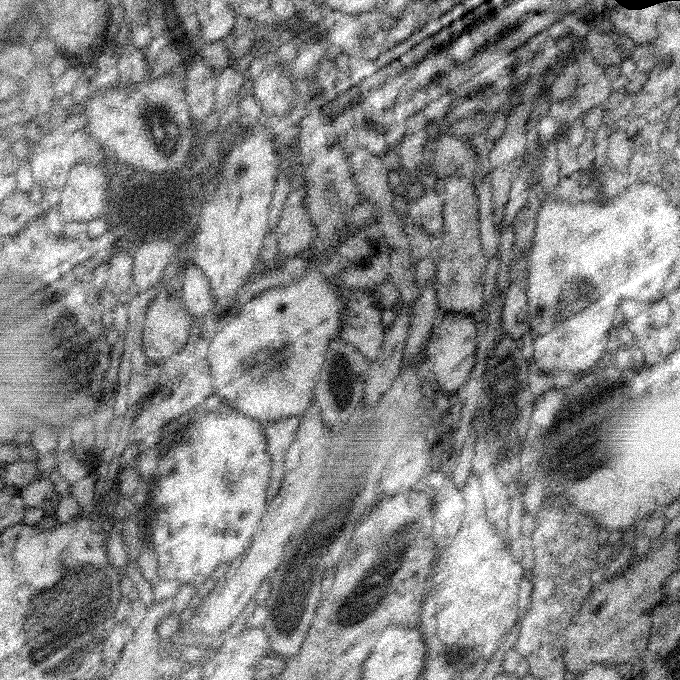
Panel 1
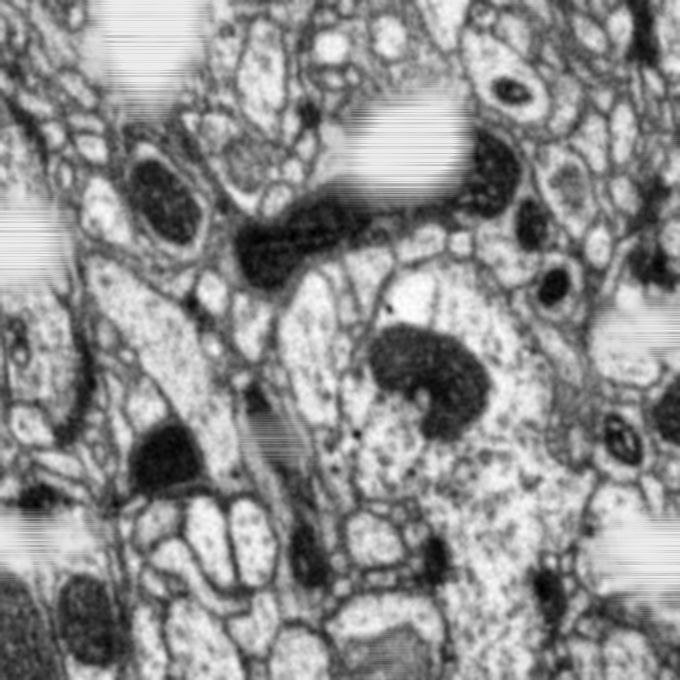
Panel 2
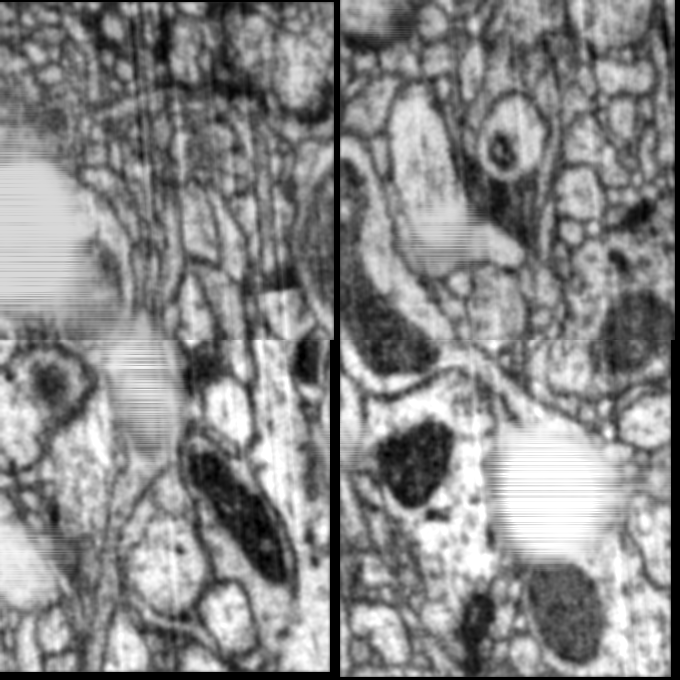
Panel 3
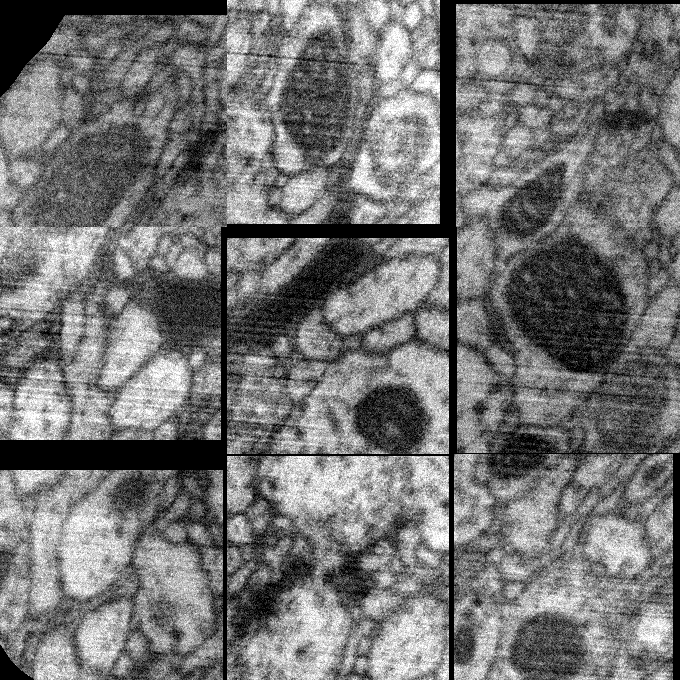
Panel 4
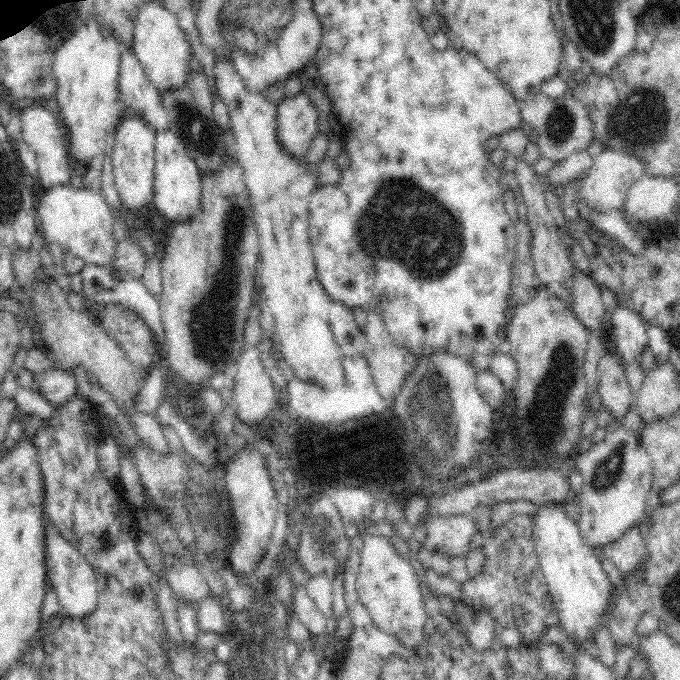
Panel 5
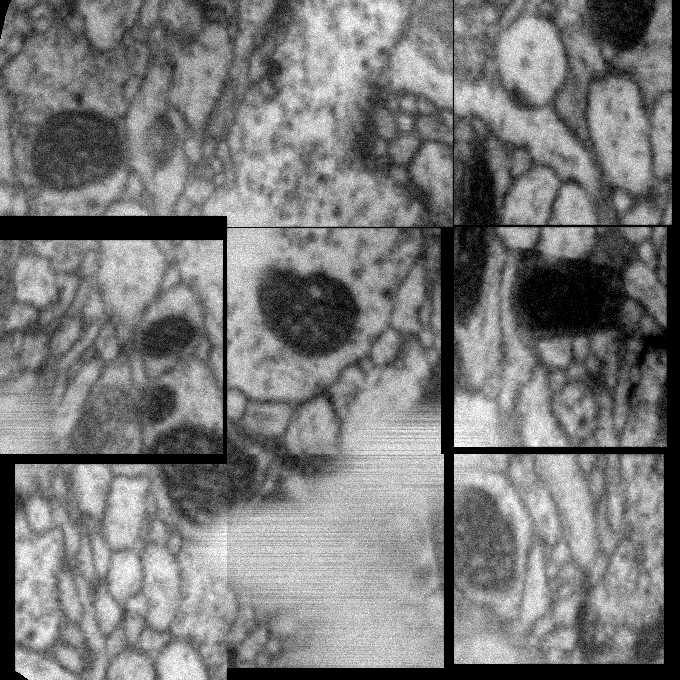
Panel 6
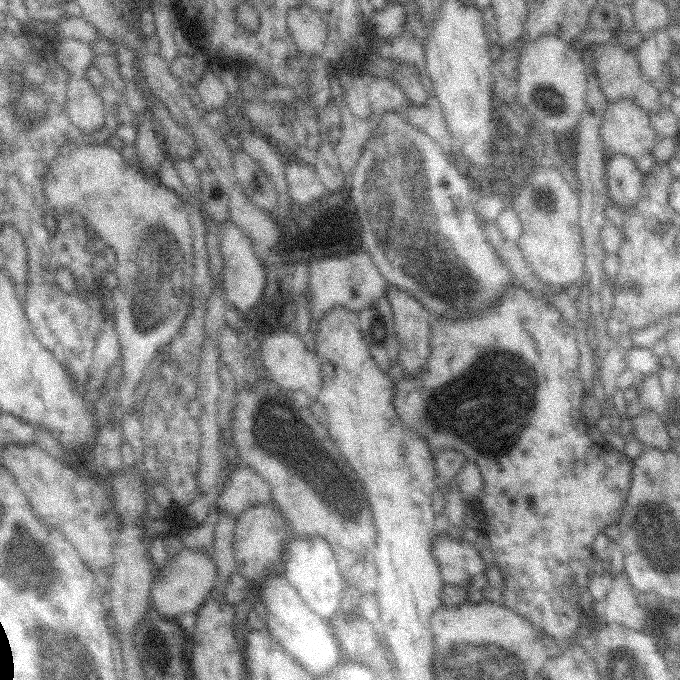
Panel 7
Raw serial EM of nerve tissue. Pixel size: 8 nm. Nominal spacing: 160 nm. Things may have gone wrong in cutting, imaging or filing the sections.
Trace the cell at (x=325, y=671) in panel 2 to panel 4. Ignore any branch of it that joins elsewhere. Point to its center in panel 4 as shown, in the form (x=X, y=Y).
(x=96, y=545)

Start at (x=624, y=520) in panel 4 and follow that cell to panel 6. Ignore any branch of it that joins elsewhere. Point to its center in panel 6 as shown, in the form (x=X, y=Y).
(x=34, y=279)

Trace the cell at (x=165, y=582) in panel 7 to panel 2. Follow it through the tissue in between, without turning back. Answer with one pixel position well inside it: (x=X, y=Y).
(x=172, y=556)

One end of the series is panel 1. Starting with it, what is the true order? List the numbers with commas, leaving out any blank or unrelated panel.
1, 3, 7, 5, 2, 6, 4

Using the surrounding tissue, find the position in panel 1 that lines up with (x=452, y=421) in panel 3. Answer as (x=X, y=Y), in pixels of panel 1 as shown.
(x=202, y=432)

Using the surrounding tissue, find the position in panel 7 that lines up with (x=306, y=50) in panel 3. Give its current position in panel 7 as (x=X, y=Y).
(x=348, y=5)

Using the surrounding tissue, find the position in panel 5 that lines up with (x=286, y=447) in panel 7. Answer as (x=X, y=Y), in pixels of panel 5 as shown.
(x=216, y=284)

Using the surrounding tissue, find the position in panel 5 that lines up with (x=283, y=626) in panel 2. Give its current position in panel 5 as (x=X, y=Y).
(x=163, y=107)

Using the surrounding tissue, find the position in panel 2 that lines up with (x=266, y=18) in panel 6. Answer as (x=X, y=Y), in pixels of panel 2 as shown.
(x=563, y=612)

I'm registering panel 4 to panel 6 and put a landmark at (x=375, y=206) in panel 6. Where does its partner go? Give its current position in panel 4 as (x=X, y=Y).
(x=303, y=493)

